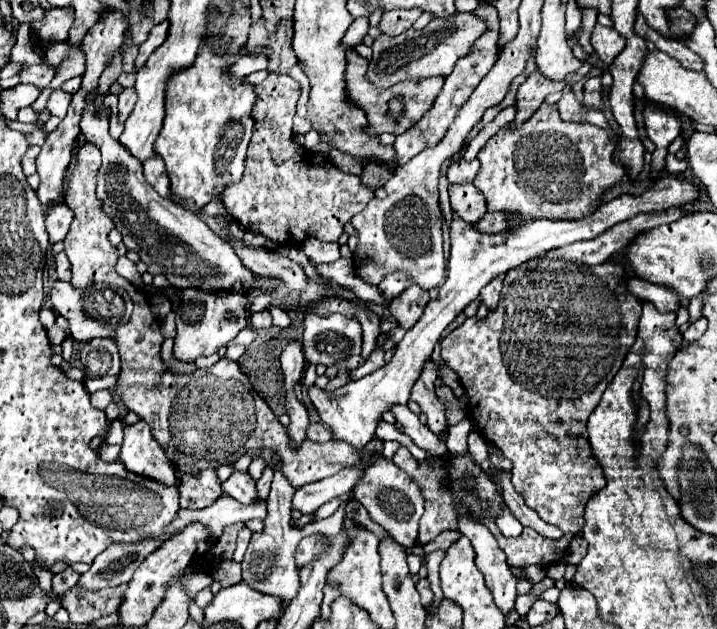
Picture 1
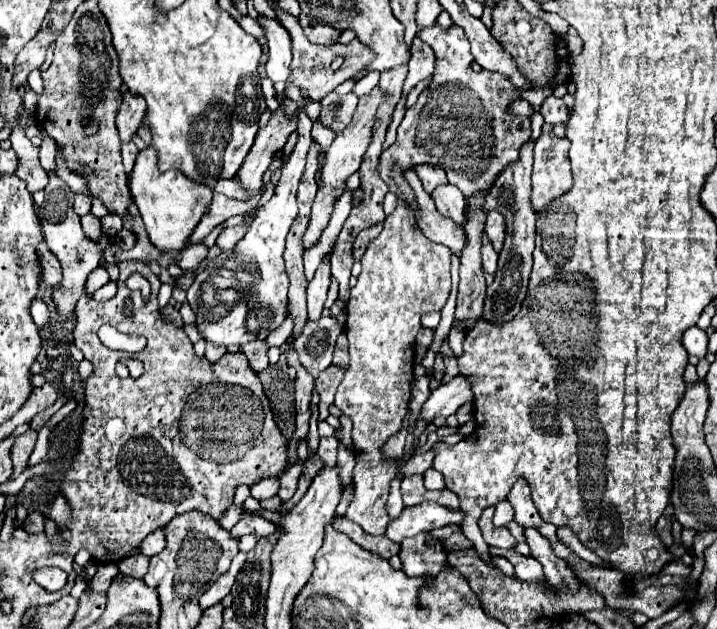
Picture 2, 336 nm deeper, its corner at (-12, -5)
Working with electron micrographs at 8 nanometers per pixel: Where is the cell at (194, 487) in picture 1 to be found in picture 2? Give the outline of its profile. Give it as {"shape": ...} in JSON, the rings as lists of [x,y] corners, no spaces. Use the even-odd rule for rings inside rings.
{"shape":[[[244,517],[242,521],[238,521],[238,523],[232,527],[230,535],[232,535],[234,539],[238,539],[238,537],[242,537],[242,535],[254,533],[258,539],[262,539],[262,537],[274,535],[274,531],[276,531],[276,527],[274,527],[270,521],[262,519],[262,517]]]}

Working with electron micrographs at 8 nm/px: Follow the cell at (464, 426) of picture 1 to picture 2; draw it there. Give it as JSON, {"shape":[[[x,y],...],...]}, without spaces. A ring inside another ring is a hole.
{"shape":[[[420,503],[414,507],[404,507],[400,519],[388,523],[386,537],[400,543],[406,537],[414,537],[420,531],[432,531],[446,525],[460,525],[464,519],[460,511],[452,511],[436,503]]]}

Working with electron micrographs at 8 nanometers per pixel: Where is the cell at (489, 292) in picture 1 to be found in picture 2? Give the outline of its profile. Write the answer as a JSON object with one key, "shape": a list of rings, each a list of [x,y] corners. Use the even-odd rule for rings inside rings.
{"shape":[[[484,235],[482,237],[482,249],[480,249],[480,253],[482,253],[482,267],[488,271],[488,273],[496,273],[496,269],[498,269],[498,253],[492,249],[492,243],[488,241],[488,237]]]}

